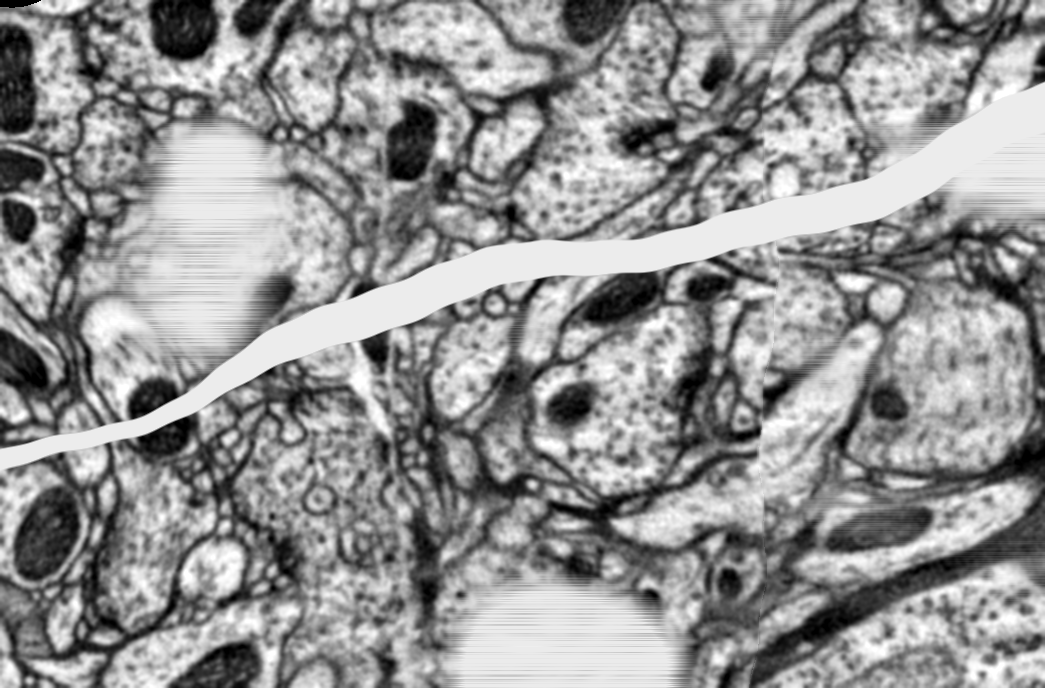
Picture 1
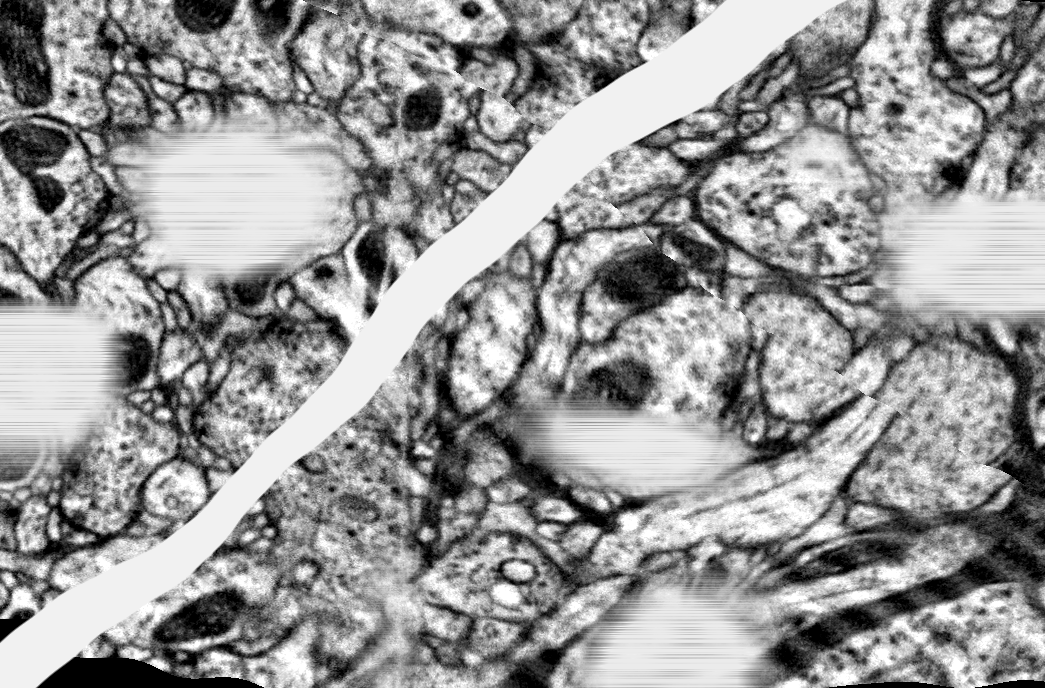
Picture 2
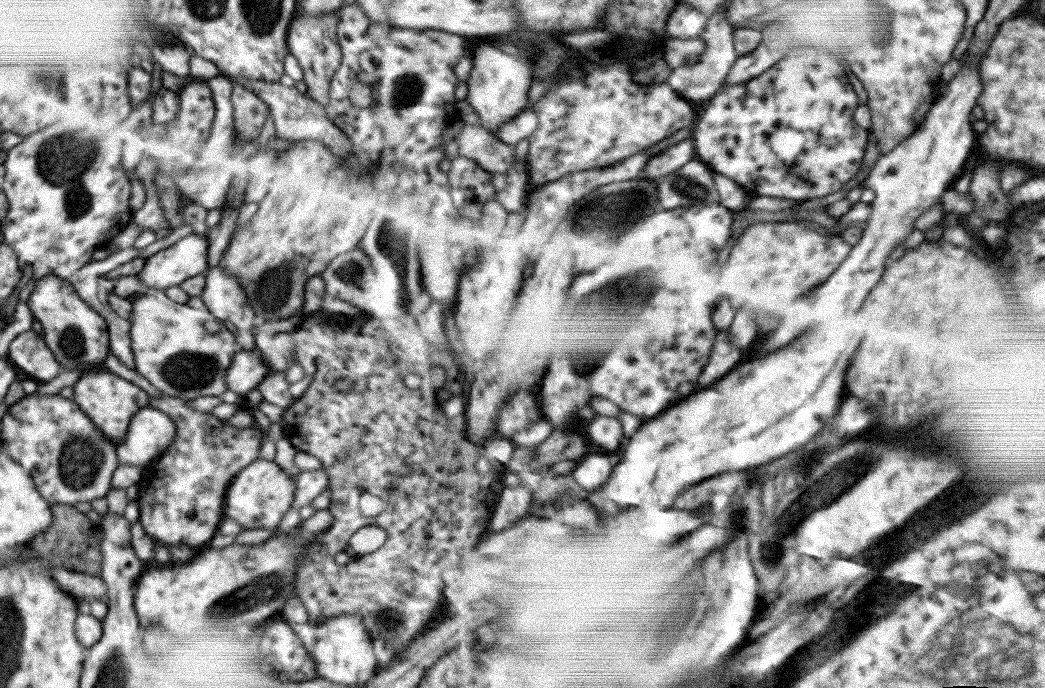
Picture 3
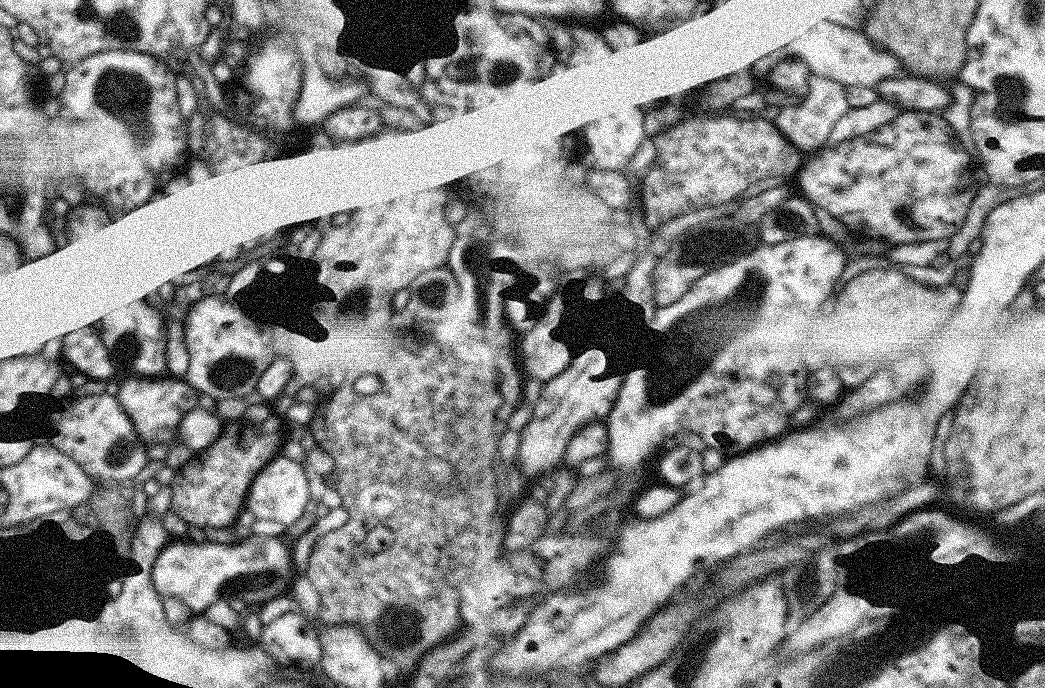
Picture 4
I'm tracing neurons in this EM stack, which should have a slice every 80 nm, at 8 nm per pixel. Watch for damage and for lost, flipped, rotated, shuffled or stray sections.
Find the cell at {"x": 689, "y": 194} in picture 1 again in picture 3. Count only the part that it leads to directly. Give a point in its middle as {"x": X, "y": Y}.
{"x": 660, "y": 166}

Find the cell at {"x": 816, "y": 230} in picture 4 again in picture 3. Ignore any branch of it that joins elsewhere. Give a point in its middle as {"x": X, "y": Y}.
{"x": 692, "y": 185}

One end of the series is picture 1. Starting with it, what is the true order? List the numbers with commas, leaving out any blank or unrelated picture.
1, 2, 3, 4

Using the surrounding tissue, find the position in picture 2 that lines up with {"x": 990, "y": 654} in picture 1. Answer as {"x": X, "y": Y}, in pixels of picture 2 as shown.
{"x": 973, "y": 676}

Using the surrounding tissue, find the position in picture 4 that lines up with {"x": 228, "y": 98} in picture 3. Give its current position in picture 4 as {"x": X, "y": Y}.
{"x": 314, "y": 53}

